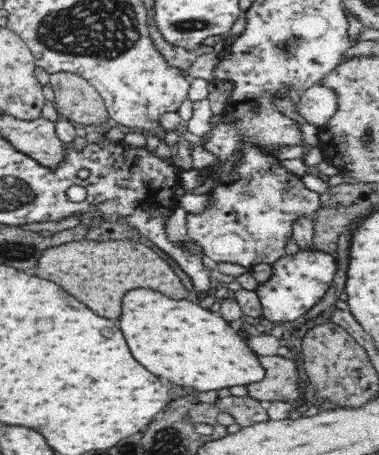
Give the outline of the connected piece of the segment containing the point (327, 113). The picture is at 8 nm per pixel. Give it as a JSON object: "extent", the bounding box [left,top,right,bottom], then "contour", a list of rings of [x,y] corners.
{"extent":[294,83,336,128],"contour":[[[318,83],[301,92],[300,101],[294,103],[294,108],[308,124],[320,128],[336,112],[336,93]]]}

